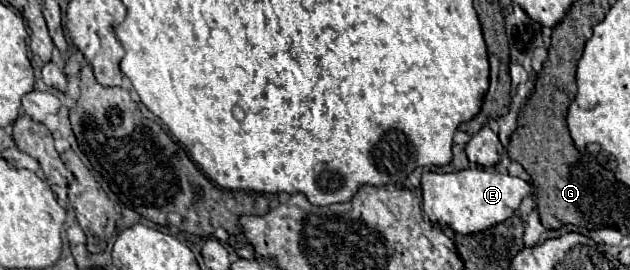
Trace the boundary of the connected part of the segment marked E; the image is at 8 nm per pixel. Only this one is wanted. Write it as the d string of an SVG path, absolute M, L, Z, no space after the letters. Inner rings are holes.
M459 170L451 174L425 172L421 178L422 209L433 224L449 226L457 234L475 234L487 230L499 222L505 222L515 214L521 200L531 194L531 186L509 174L487 170Z

